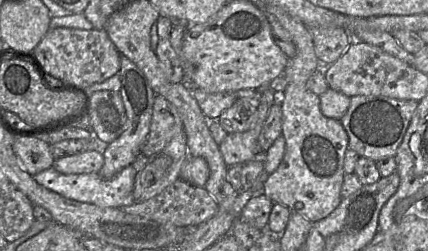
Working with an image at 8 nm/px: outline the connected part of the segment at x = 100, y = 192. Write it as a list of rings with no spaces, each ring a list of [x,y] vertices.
[[[135,161],[133,164],[125,167],[121,174],[119,172],[111,179],[104,179],[99,173],[66,175],[59,173],[52,167],[32,177],[39,185],[65,198],[101,207],[117,208],[129,203],[136,203],[131,199],[131,192],[133,190],[135,176],[139,170],[139,164],[136,164]]]

